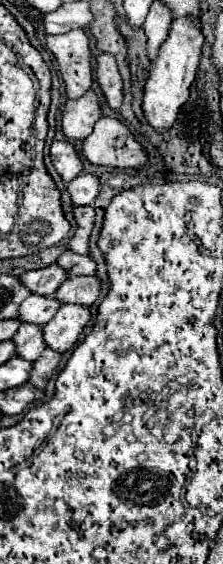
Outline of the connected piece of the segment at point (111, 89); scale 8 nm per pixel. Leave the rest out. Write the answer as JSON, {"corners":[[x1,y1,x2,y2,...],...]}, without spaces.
{"corners":[[100,54,96,58,96,78,100,84,100,90,112,110,118,110,122,104,122,76,118,72,116,60,112,54]]}

